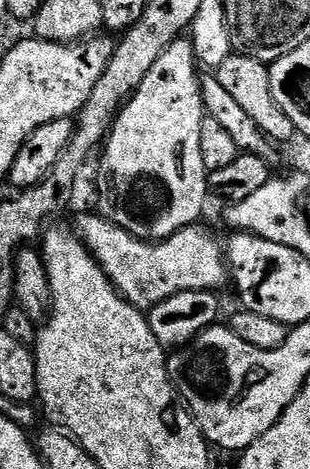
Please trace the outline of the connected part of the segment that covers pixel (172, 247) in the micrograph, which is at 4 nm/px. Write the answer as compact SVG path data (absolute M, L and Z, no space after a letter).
M93 212L86 213L79 219L78 225L76 224L76 232L93 257L98 260L110 282L115 285L125 301L132 303L132 307L148 311L152 307L164 303L164 299L172 299L172 295L177 293L204 291L205 289L218 291L221 290L220 287L225 281L227 284L228 262L223 242L218 242L208 230L201 229L201 224L195 223L186 229L176 231L176 235L163 241L141 241L140 238L124 231L124 227L116 227L116 223L103 217L101 212Z

